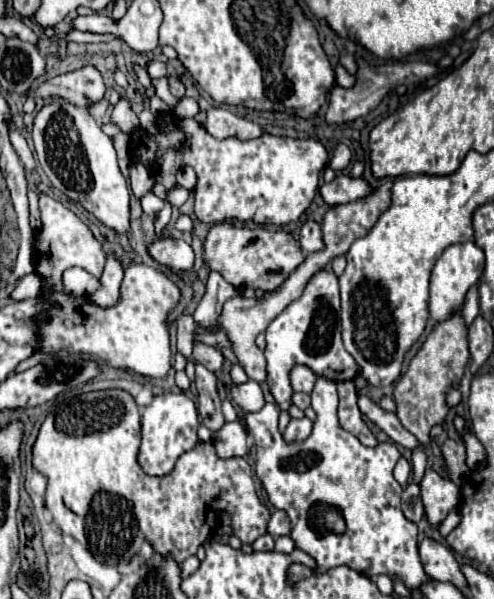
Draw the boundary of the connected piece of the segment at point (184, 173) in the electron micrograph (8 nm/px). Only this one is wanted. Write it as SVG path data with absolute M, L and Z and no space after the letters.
M184 166L176 172L176 186L180 188L186 188L186 190L194 190L196 186L196 174L190 166Z

